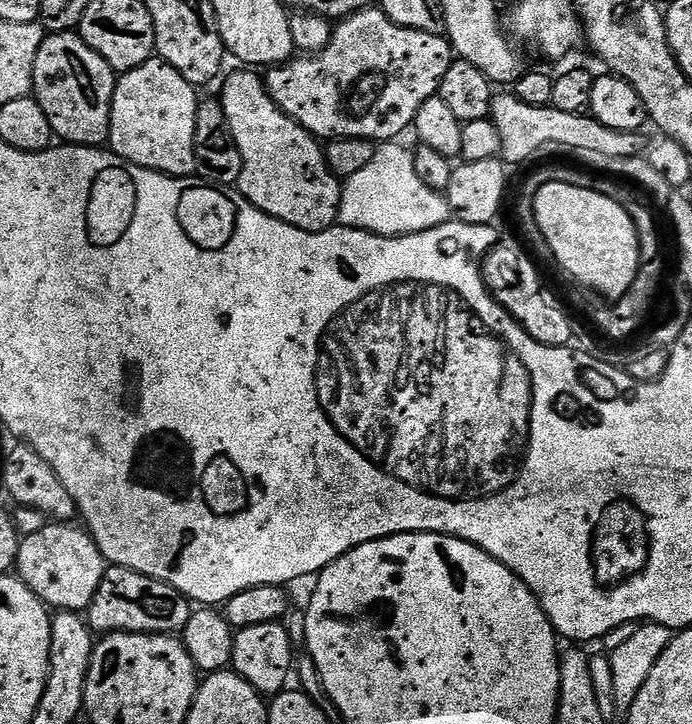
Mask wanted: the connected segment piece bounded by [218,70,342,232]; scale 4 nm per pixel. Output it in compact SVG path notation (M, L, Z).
M240 70L244 72L236 72L224 84L224 89L218 93L218 99L222 110L226 114L226 122L230 122L230 134L234 134L234 142L238 146L238 150L242 154L242 174L238 181L238 190L252 203L255 208L262 210L266 214L270 214L274 218L278 218L282 222L286 222L295 228L301 228L307 232L321 232L327 228L333 227L337 223L340 214L340 189L341 181L328 168L328 163L324 157L324 148L321 141L313 136L311 132L307 132L293 116L288 116L280 109L270 98L265 81L255 76L255 71Z

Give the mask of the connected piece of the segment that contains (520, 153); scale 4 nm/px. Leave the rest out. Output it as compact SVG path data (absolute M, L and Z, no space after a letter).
M514 94L497 95L492 102L492 125L498 130L500 139L500 156L509 165L520 164L528 160L539 148L547 144L561 144L564 148L573 148L576 152L589 152L601 161L606 158L626 158L631 160L645 151L646 140L640 132L626 130L610 130L610 126L602 126L596 117L589 114L562 114L562 110L554 107L530 106L522 102Z

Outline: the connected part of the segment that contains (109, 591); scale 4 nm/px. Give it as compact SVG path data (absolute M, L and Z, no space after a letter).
M108 566L104 569L104 577L98 586L98 594L94 594L94 602L90 602L86 619L89 628L96 634L110 632L146 632L149 634L180 634L183 633L186 622L190 622L194 608L187 596L183 596L174 586L161 580L150 578L141 572L129 568Z

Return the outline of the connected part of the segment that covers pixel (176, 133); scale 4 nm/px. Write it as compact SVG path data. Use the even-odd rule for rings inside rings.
M153 58L142 66L132 68L117 79L112 99L112 124L108 127L107 143L111 151L127 160L164 176L192 176L196 171L194 158L194 126L196 125L197 89L174 66Z

